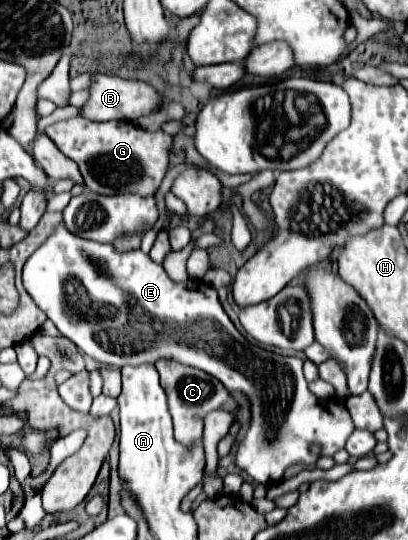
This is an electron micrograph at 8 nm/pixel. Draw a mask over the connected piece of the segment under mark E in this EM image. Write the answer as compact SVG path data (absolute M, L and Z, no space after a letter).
M64 224L48 236L48 240L28 258L24 264L22 282L36 306L54 322L62 336L70 338L84 354L94 360L122 368L126 364L156 362L158 358L174 358L182 364L200 368L210 376L216 376L226 390L240 390L250 402L250 426L236 450L236 466L244 470L258 484L272 484L284 478L286 470L294 464L312 466L318 456L310 454L310 444L318 442L326 448L326 456L334 456L344 448L348 436L354 430L350 414L334 398L320 400L310 392L302 374L302 360L288 358L274 352L266 352L252 344L234 328L224 308L218 302L218 294L210 284L202 280L172 282L162 266L154 264L142 250L118 252L112 244L100 244L74 236Z

